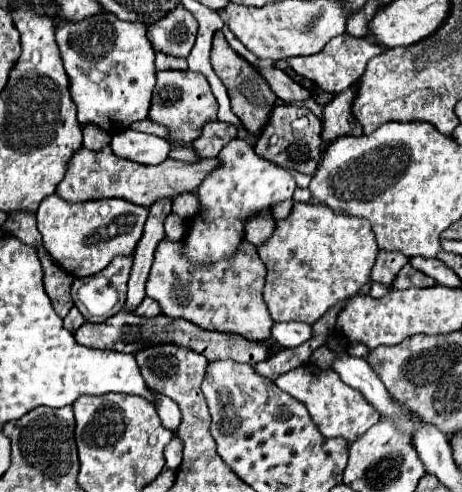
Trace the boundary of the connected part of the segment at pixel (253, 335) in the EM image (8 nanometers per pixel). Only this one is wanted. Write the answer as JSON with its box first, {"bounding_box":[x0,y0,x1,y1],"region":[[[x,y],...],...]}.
{"bounding_box":[146,238,274,342],"region":[[[164,238],[154,254],[146,296],[156,300],[162,314],[170,318],[184,318],[204,330],[242,334],[244,338],[266,342],[270,340],[274,320],[270,318],[268,306],[262,298],[264,278],[266,268],[256,246],[248,240],[238,246],[238,254],[234,254],[234,258],[224,258],[210,266],[190,266],[190,262],[182,258],[182,242],[170,242]]]}

